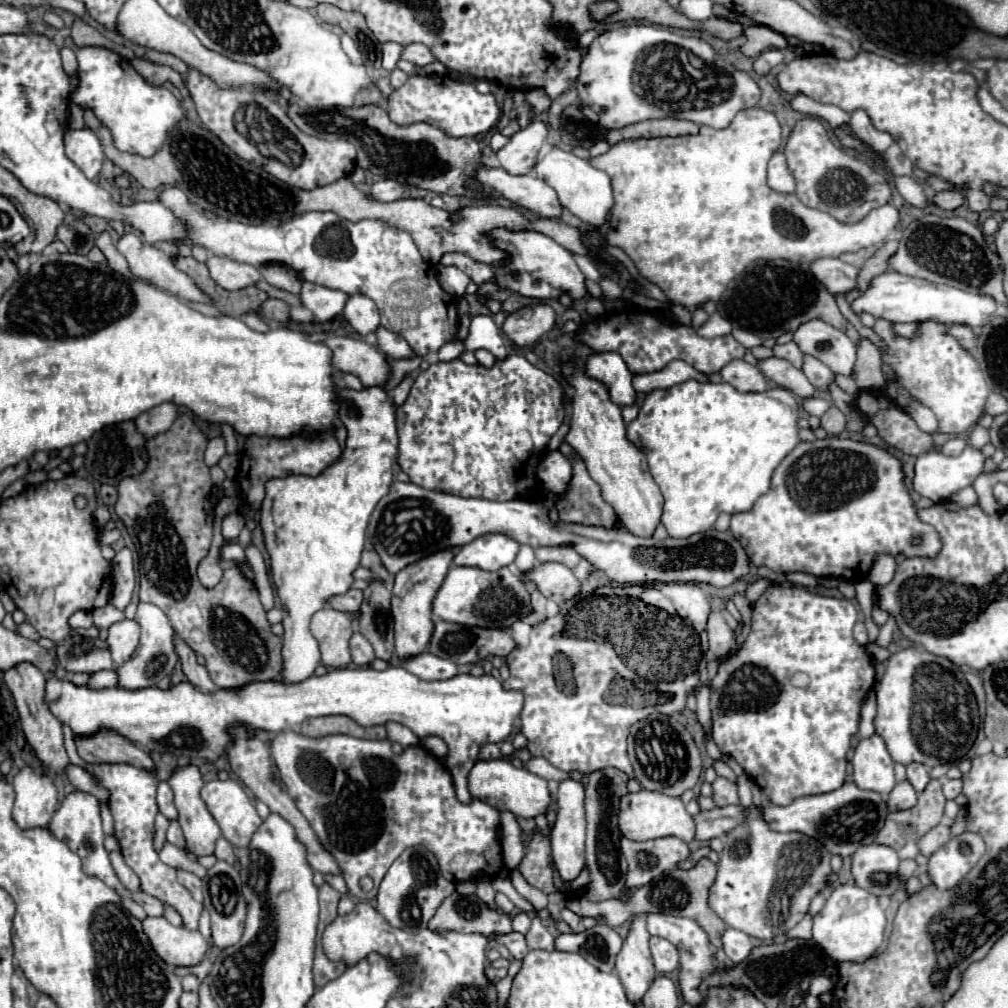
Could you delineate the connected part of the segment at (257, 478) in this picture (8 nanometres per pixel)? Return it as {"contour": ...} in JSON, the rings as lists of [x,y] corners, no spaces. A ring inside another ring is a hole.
{"contour":[[[253,435],[253,437],[247,437],[247,441],[245,441],[237,483],[239,483],[239,487],[243,487],[243,495],[245,495],[247,503],[251,503],[255,509],[259,509],[263,495],[265,495],[265,483],[269,479],[289,477],[289,475],[317,477],[329,465],[333,465],[341,455],[343,455],[343,451],[333,435],[319,435],[315,439],[303,439],[303,437],[269,439],[269,437]]]}

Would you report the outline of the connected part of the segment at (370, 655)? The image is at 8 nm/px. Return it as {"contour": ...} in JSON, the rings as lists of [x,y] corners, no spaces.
{"contour":[[[355,633],[351,637],[351,657],[353,657],[353,663],[357,667],[365,667],[365,665],[371,665],[375,661],[373,647],[361,633]]]}

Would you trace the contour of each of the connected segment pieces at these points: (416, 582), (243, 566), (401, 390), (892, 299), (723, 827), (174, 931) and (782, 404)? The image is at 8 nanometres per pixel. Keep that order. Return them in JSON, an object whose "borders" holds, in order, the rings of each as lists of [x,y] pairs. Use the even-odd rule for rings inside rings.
{"borders":[[[[439,551],[439,555],[431,555],[431,559],[421,559],[411,567],[405,567],[395,575],[391,611],[395,623],[395,653],[401,661],[421,655],[429,649],[435,621],[433,621],[433,599],[437,589],[443,585],[449,561],[453,559],[453,551]]],[[[239,543],[225,545],[225,547],[223,547],[223,559],[235,561],[237,567],[243,571],[243,575],[253,581],[253,577],[255,577],[255,575],[253,575],[253,569],[249,567],[249,563],[247,563],[247,559],[245,559],[245,551],[243,551],[243,547],[241,547]]],[[[409,375],[399,387],[395,387],[393,391],[391,391],[391,403],[395,405],[395,407],[401,407],[403,403],[405,403],[405,399],[407,399],[407,395],[409,395],[409,389],[411,389],[411,385],[413,385],[413,375]]],[[[895,255],[889,259],[887,273],[875,277],[875,283],[851,305],[855,313],[871,313],[873,317],[883,317],[891,323],[921,323],[925,319],[935,319],[947,325],[967,325],[967,327],[981,327],[985,317],[997,311],[997,301],[991,295],[975,295],[951,285],[929,283],[925,279],[915,279],[893,271]]],[[[721,807],[721,809],[711,809],[711,811],[699,811],[695,815],[697,823],[697,839],[699,841],[709,841],[713,837],[723,837],[727,831],[731,831],[739,819],[743,819],[743,807]]],[[[147,917],[143,921],[143,929],[155,953],[171,967],[199,965],[209,951],[209,943],[199,931],[175,927],[165,917]]],[[[691,379],[669,389],[651,391],[637,419],[627,425],[627,439],[639,447],[649,461],[649,471],[665,499],[661,523],[669,537],[687,539],[705,533],[723,511],[729,515],[751,511],[755,499],[771,489],[775,467],[799,443],[797,415],[799,405],[795,395],[781,387],[751,395],[739,393],[729,383],[699,383]]]]}

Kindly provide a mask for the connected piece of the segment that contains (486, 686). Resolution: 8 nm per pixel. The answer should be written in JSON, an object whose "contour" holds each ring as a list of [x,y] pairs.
{"contour":[[[389,665],[385,671],[375,671],[371,667],[365,669],[333,669],[325,673],[323,677],[313,675],[311,679],[305,679],[303,683],[285,685],[281,681],[271,683],[249,683],[247,687],[241,687],[239,691],[215,691],[215,693],[201,693],[191,683],[179,683],[171,685],[167,691],[161,691],[159,687],[145,687],[145,689],[125,689],[125,687],[107,687],[107,689],[91,689],[87,685],[75,685],[71,681],[63,681],[57,677],[51,677],[45,687],[45,703],[49,711],[63,723],[69,725],[75,737],[91,737],[101,727],[117,731],[121,737],[129,739],[131,743],[139,743],[143,749],[151,751],[165,751],[175,753],[177,757],[191,759],[209,759],[215,761],[221,757],[229,745],[227,727],[231,723],[245,723],[251,731],[267,731],[267,733],[279,733],[293,727],[299,727],[309,717],[321,717],[321,715],[349,715],[363,727],[371,725],[385,725],[387,721],[397,721],[405,727],[409,727],[419,739],[425,737],[441,737],[447,747],[447,769],[453,775],[457,799],[461,803],[471,801],[471,793],[467,789],[467,773],[477,761],[479,747],[483,743],[499,743],[509,737],[513,729],[515,717],[519,717],[519,711],[523,709],[523,695],[519,691],[505,691],[501,681],[483,675],[457,675],[455,679],[447,681],[423,681],[417,675],[409,673],[405,667],[393,667]]]}

